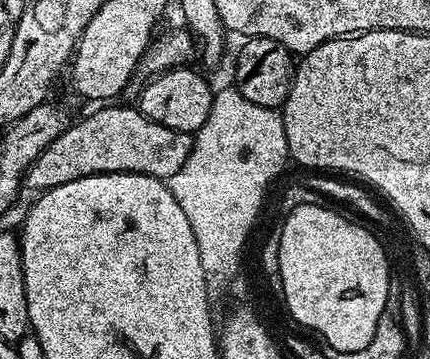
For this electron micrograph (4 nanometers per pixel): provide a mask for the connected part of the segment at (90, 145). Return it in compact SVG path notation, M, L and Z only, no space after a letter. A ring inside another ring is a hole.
M100 106L97 112L89 114L85 120L77 119L68 125L66 131L38 154L26 173L27 187L32 188L36 194L49 192L54 186L62 186L66 182L74 182L74 178L86 178L95 172L137 172L147 176L157 176L162 181L174 175L184 165L192 149L193 137L186 132L170 130L170 126L162 126L146 114L140 112L139 107L112 108L116 106Z

